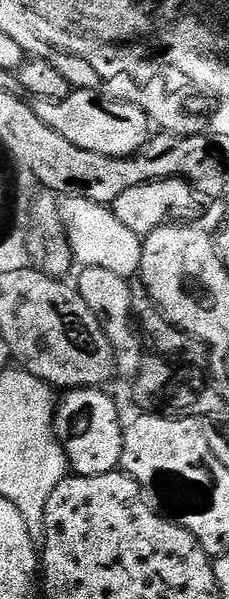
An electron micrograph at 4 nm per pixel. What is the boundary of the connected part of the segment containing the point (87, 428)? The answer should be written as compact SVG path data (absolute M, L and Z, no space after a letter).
M83 386L70 388L66 394L57 399L54 425L62 446L66 450L66 460L69 469L77 476L104 476L115 473L122 465L122 449L124 448L124 421L118 415L118 406L106 395L107 391L102 388Z

